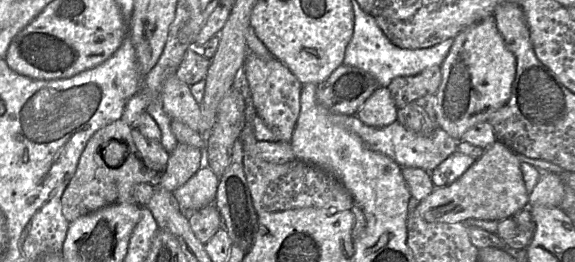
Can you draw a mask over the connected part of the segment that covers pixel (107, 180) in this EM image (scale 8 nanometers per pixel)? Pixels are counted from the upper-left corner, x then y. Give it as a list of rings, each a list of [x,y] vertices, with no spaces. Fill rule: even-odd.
[[[119,119],[100,128],[90,138],[80,156],[74,176],[61,196],[62,213],[68,222],[111,204],[135,202],[133,189],[139,183],[160,186],[166,166],[153,163],[140,153],[133,142],[132,129],[132,125]],[[111,140],[118,140],[127,146],[125,160],[116,167],[108,166],[102,156],[102,150]]]

